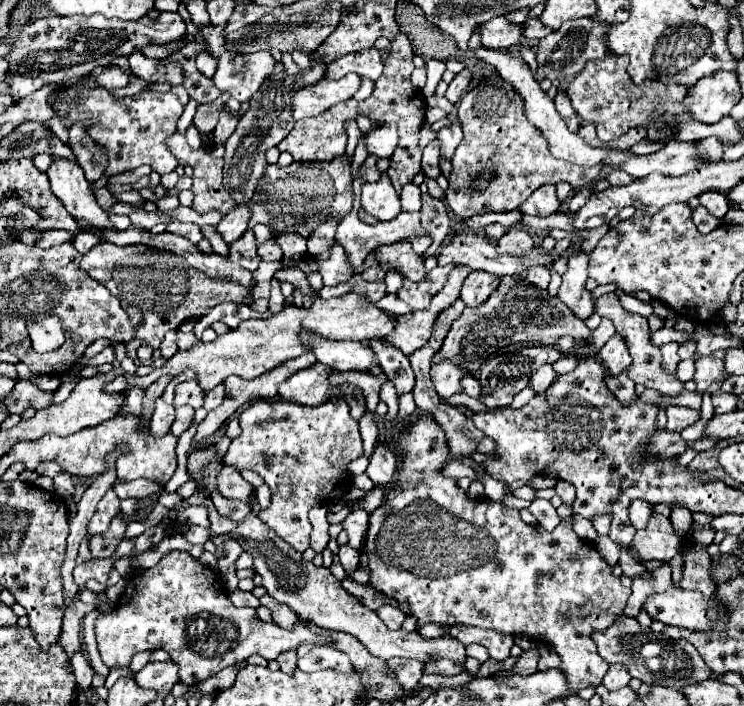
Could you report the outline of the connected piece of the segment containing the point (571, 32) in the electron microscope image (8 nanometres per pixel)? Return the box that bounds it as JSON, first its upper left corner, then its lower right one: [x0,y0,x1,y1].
[536,18,608,82]

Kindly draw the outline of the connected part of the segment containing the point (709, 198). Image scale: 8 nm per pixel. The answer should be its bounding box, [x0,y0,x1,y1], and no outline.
[700,192,728,218]

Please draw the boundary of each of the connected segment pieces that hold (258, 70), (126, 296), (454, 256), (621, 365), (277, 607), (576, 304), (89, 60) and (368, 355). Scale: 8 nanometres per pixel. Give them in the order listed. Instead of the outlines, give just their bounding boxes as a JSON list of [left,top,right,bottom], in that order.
[[206,26,274,102],[80,242,286,350],[438,232,552,276],[598,334,630,376],[260,594,300,630],[558,252,594,320],[6,12,186,84],[304,334,378,372]]

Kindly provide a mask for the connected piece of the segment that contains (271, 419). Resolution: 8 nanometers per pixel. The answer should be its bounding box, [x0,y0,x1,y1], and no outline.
[224,400,364,552]

